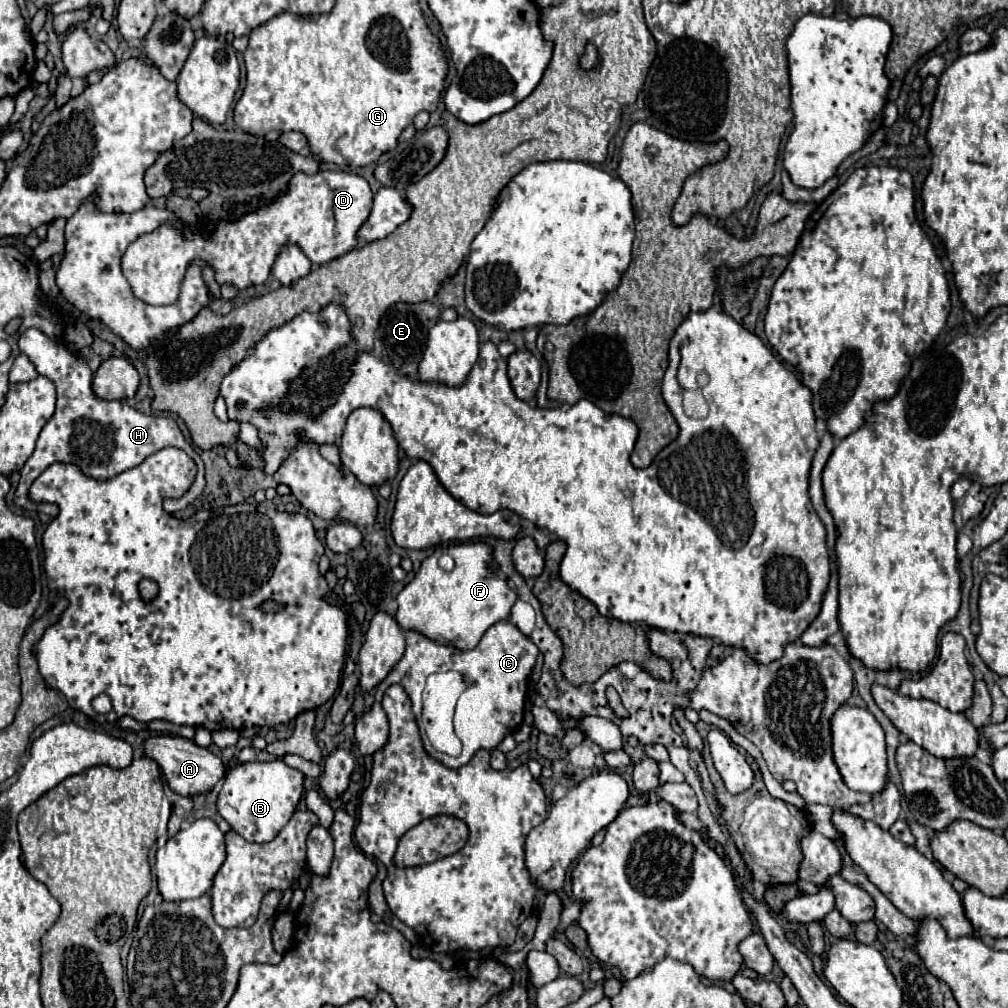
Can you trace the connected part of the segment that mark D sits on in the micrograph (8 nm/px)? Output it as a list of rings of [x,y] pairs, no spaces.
[[[319,171],[315,175],[297,173],[289,183],[287,195],[269,207],[261,207],[257,213],[243,215],[235,223],[219,223],[209,233],[209,239],[191,229],[179,235],[171,225],[161,225],[153,233],[141,235],[123,255],[123,275],[131,283],[135,297],[149,305],[175,303],[185,269],[197,257],[215,269],[217,283],[233,283],[237,289],[245,289],[269,277],[279,249],[287,243],[299,243],[313,265],[323,265],[349,253],[359,241],[359,229],[369,217],[371,203],[373,193],[369,183],[359,175],[345,171]]]

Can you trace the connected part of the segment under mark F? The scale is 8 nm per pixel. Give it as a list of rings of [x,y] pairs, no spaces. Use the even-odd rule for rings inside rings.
[[[459,543],[459,545],[439,547],[439,549],[435,549],[433,555],[423,559],[423,563],[421,563],[419,571],[415,573],[413,581],[407,583],[403,587],[403,591],[397,595],[399,609],[397,609],[395,619],[401,625],[401,629],[415,629],[415,631],[419,631],[419,633],[439,641],[439,643],[455,645],[457,649],[473,649],[479,643],[479,639],[483,637],[483,633],[493,623],[509,617],[515,599],[517,599],[517,593],[495,571],[495,565],[493,565],[493,547],[487,545],[487,543]],[[443,551],[447,551],[455,559],[455,569],[451,573],[441,571],[437,567],[437,559],[439,559],[439,555]]]

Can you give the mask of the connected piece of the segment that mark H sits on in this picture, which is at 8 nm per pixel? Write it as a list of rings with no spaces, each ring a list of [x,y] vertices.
[[[27,329],[19,337],[19,349],[25,353],[31,363],[37,367],[39,375],[49,377],[57,387],[57,409],[53,419],[43,427],[37,449],[27,459],[27,463],[21,469],[21,483],[15,491],[15,505],[21,509],[33,509],[47,513],[51,517],[57,515],[57,507],[51,503],[33,503],[27,499],[31,483],[51,465],[57,461],[63,463],[75,463],[79,465],[87,475],[95,479],[111,479],[119,475],[121,471],[127,471],[135,465],[139,465],[145,457],[157,453],[163,447],[179,447],[183,449],[195,463],[197,463],[197,477],[191,489],[181,499],[165,499],[163,509],[167,513],[175,513],[185,509],[189,503],[193,503],[205,489],[205,469],[203,459],[193,451],[193,447],[185,441],[181,429],[171,417],[163,415],[145,415],[127,401],[115,401],[109,403],[105,399],[99,399],[91,389],[91,369],[89,365],[75,357],[71,351],[65,349],[63,343],[47,337],[39,329]]]

